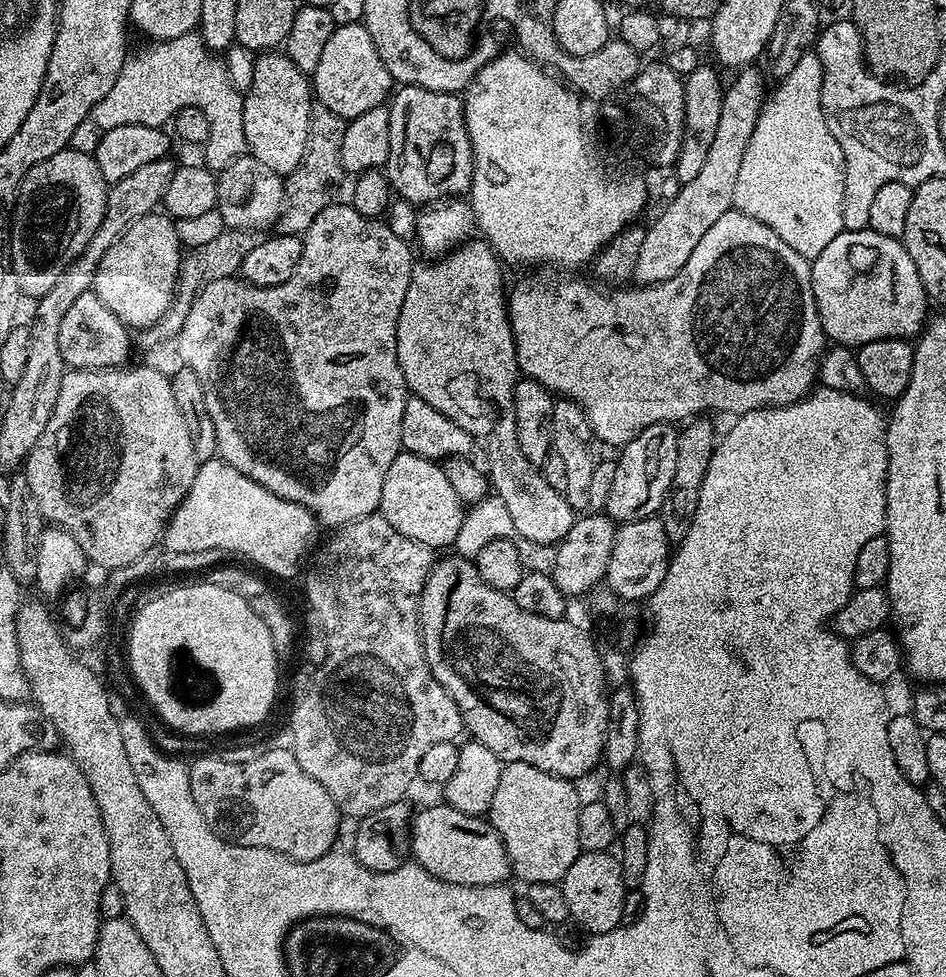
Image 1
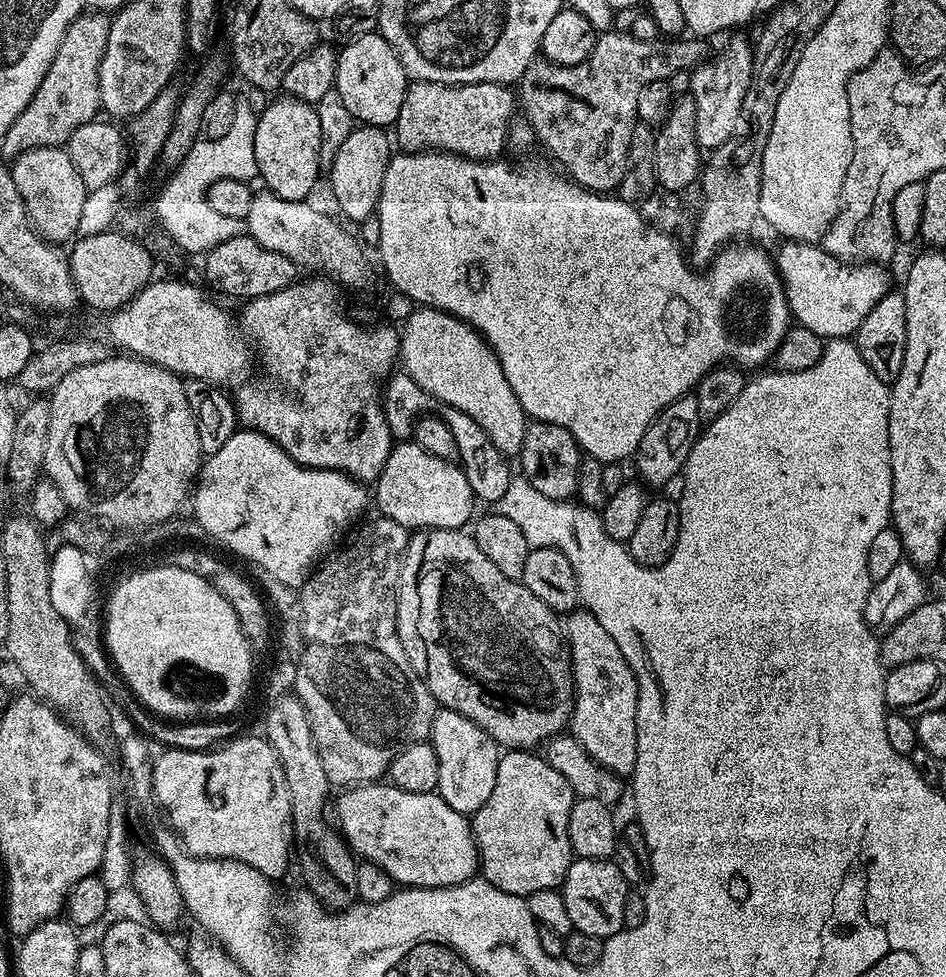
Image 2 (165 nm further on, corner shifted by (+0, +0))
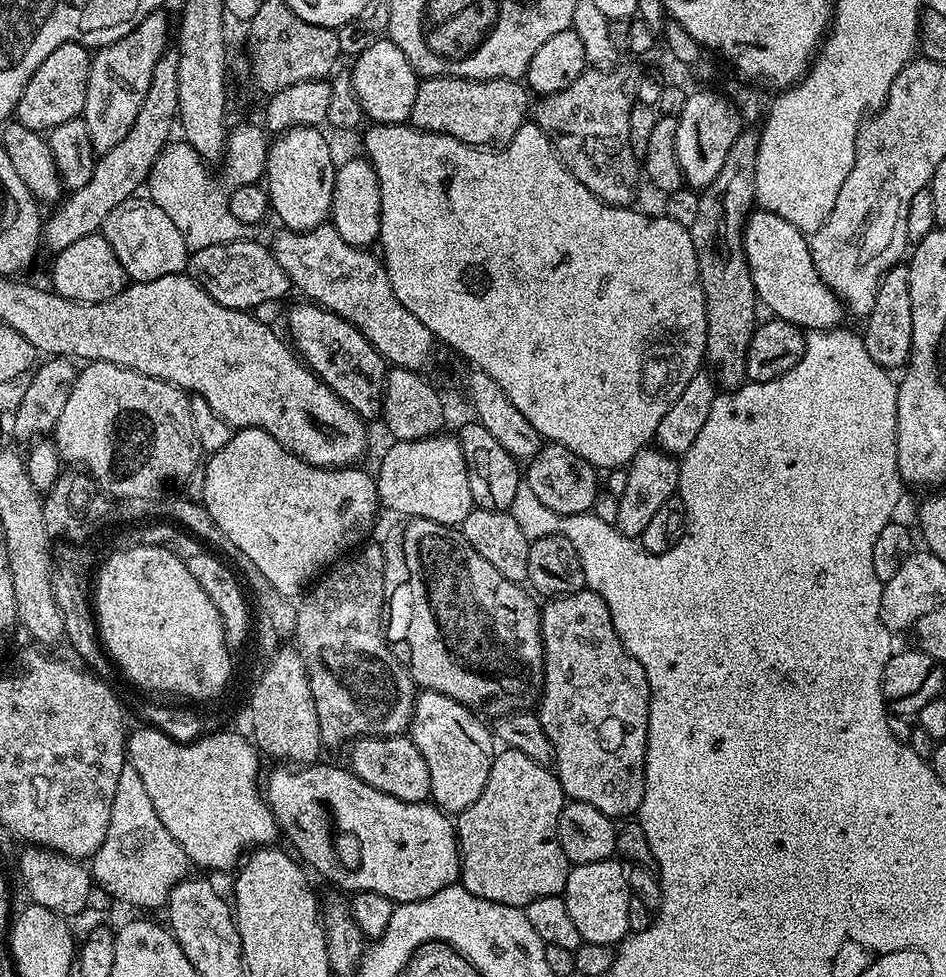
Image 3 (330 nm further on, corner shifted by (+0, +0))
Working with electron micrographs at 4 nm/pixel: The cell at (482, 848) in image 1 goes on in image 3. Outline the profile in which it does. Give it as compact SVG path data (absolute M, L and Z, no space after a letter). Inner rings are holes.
M313 762L307 766L296 767L276 766L276 769L268 776L268 788L266 784L266 799L276 819L277 829L279 829L283 835L284 832L288 835L289 842L296 847L297 853L295 852L295 855L299 857L313 873L316 871L318 875L325 876L330 883L337 884L342 891L348 892L347 894L373 892L374 894L382 894L386 898L390 898L396 904L409 904L410 902L425 900L426 898L430 898L430 894L438 894L438 890L442 890L446 886L450 886L459 881L460 846L456 842L456 829L453 821L449 819L441 809L437 808L435 803L421 802L419 804L407 804L398 798L394 798L390 794L386 794L382 790L378 790L374 786L370 786L366 782L362 782L347 767L335 768L332 764L324 763L325 762Z

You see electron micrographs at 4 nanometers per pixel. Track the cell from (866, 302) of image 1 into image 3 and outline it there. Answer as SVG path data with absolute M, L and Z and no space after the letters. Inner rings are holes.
M763 210L753 211L744 222L744 254L748 259L748 268L752 272L752 281L756 287L756 295L758 297L759 303L763 305L763 307L765 304L765 306L768 307L770 311L772 311L769 313L771 313L775 319L785 320L786 322L795 324L796 327L801 330L832 330L835 329L837 325L839 325L836 323L838 323L840 320L840 312L842 313L842 302L837 299L835 294L833 294L833 292L830 291L827 286L825 286L820 276L817 274L816 267L812 261L812 249L810 247L809 241L806 239L805 233L799 232L794 226L790 226L790 222L786 222L782 218L778 218L778 214L774 214L773 212L765 212Z

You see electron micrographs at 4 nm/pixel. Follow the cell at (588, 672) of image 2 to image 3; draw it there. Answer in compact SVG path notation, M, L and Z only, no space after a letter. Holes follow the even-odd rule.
M591 590L583 592L565 592L562 596L551 597L549 604L539 609L540 638L544 643L543 683L538 697L538 715L540 725L552 747L554 771L560 780L565 797L569 801L577 800L594 806L594 810L602 810L602 814L613 818L632 818L640 811L642 794L644 793L644 759L646 758L646 738L648 737L648 707L650 706L650 686L646 678L646 670L626 650L626 646L618 638L614 630L614 622L610 618L610 610L598 593Z

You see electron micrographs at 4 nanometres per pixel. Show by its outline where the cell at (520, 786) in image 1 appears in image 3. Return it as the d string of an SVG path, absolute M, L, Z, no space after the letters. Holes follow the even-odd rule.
M513 748L497 751L482 794L454 820L456 842L460 846L459 883L478 898L523 909L538 898L561 895L570 871L566 854L558 842L558 818L565 803L560 780L551 767L534 762L534 758L526 758L526 754Z

